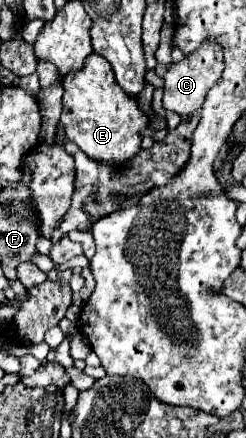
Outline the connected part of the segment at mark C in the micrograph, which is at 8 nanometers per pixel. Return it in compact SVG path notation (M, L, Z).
M215 41L203 43L203 47L199 47L195 53L185 57L181 63L173 63L169 67L167 75L163 77L163 81L165 81L165 85L163 85L163 91L165 91L163 109L181 115L181 119L187 121L187 117L191 117L191 113L201 109L211 85L215 85L215 81L219 81L221 71L223 71L221 45L215 43Z

